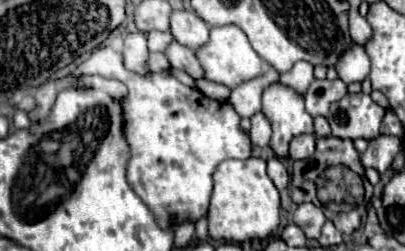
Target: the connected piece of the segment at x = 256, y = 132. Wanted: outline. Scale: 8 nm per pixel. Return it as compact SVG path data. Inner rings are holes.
M261 112L251 118L249 136L251 136L251 142L253 142L255 146L259 146L259 148L263 148L263 146L269 144L269 138L271 138L271 124L269 124L269 120L265 120L265 116L263 116Z

